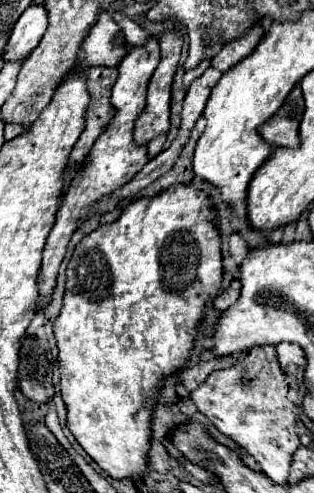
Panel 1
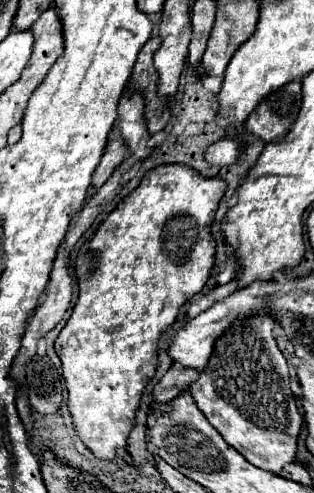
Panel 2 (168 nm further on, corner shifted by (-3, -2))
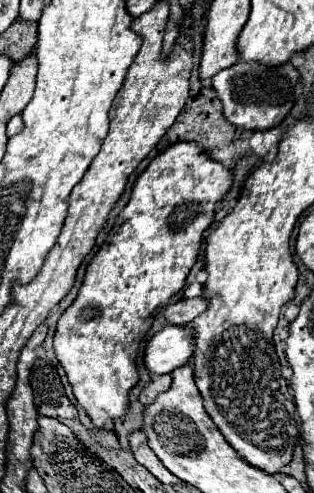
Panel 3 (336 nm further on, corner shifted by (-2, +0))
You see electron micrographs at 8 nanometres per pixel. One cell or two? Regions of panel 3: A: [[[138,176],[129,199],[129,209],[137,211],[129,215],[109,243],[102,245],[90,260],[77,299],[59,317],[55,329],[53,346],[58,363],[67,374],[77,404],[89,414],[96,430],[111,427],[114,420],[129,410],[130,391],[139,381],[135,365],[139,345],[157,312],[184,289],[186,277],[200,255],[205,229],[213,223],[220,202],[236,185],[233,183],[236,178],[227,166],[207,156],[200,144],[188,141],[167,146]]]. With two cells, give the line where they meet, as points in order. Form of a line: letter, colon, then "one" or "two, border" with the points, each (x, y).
A: one

